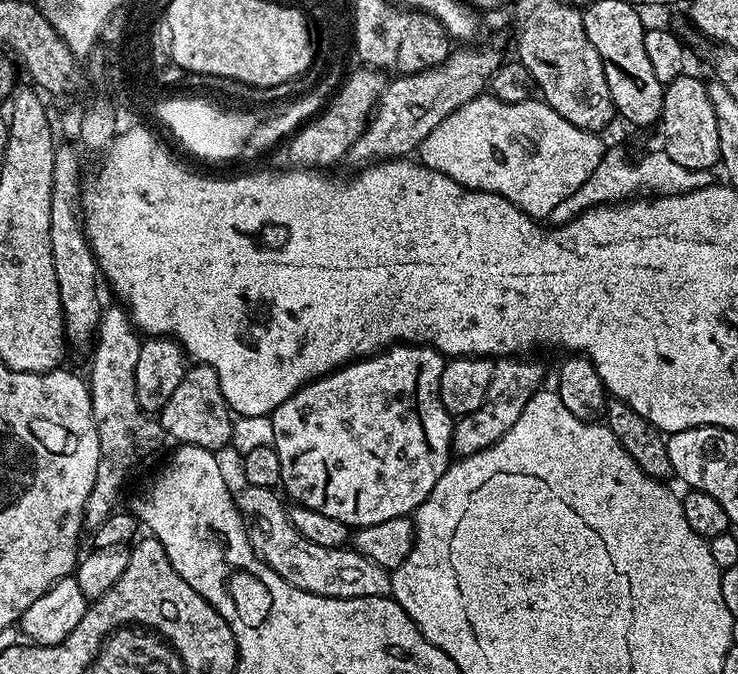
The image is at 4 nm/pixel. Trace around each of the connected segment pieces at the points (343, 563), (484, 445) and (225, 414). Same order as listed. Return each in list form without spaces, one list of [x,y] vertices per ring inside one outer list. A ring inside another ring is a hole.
[[[247,485],[236,496],[236,505],[240,507],[240,517],[248,530],[248,540],[252,549],[260,555],[286,582],[306,590],[310,594],[329,596],[330,598],[378,598],[391,596],[392,572],[378,566],[370,558],[351,547],[331,548],[317,546],[310,538],[302,538],[288,517],[285,501],[275,495],[271,488]]]
[[[500,358],[494,364],[494,378],[490,382],[488,398],[478,410],[459,417],[455,421],[452,434],[452,452],[457,457],[473,456],[476,452],[486,450],[518,422],[522,410],[526,410],[526,402],[534,398],[534,394],[541,391],[540,379],[544,376],[544,368],[532,358]]]
[[[193,363],[187,369],[182,378],[182,382],[178,382],[178,390],[174,390],[174,394],[170,394],[170,402],[166,402],[166,406],[158,413],[160,425],[164,427],[165,433],[169,437],[176,439],[177,445],[193,444],[194,446],[202,446],[213,450],[221,450],[220,448],[228,448],[232,442],[232,421],[233,413],[230,411],[224,395],[220,389],[218,382],[218,374],[210,366],[205,364]]]

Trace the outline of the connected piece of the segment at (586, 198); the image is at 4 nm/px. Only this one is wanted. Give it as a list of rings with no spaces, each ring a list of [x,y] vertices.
[[[609,147],[605,151],[602,162],[598,162],[598,170],[574,190],[571,198],[573,205],[577,204],[577,209],[594,208],[598,204],[610,204],[613,202],[624,202],[637,194],[659,194],[661,196],[672,196],[676,192],[689,192],[695,188],[704,188],[713,183],[714,176],[711,171],[686,170],[686,166],[674,162],[662,150],[656,150],[649,156],[641,158],[637,164],[631,164],[624,160],[624,152],[620,148]]]

